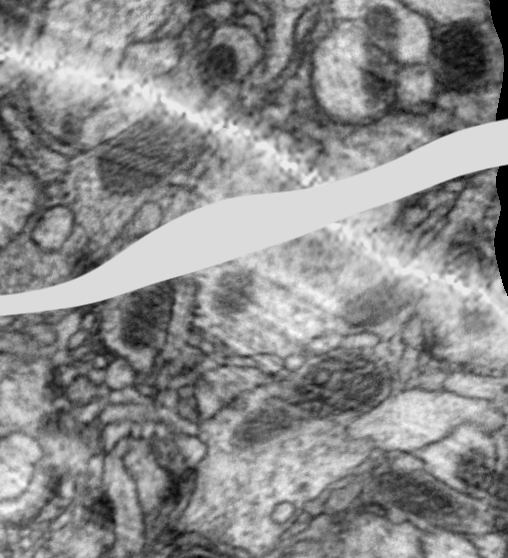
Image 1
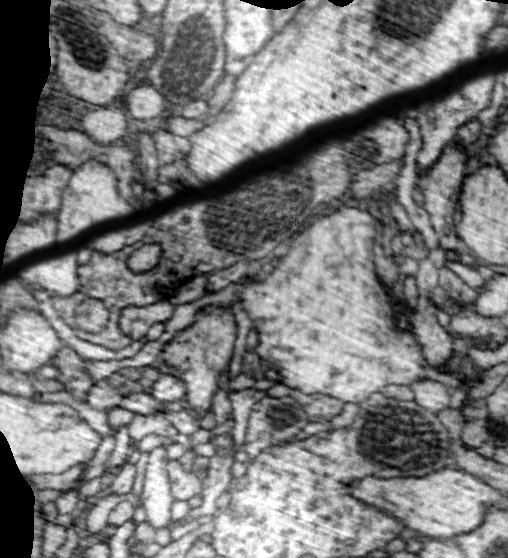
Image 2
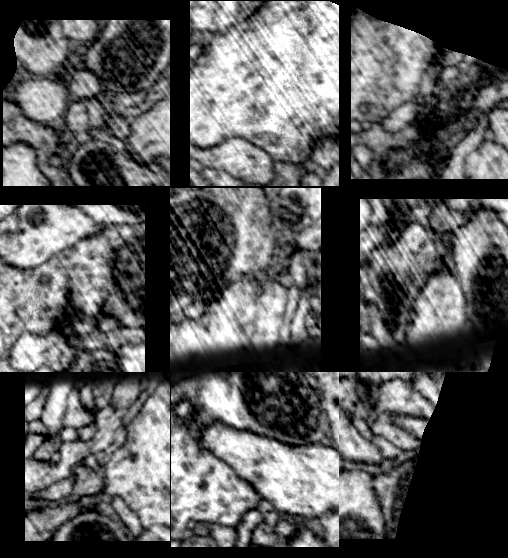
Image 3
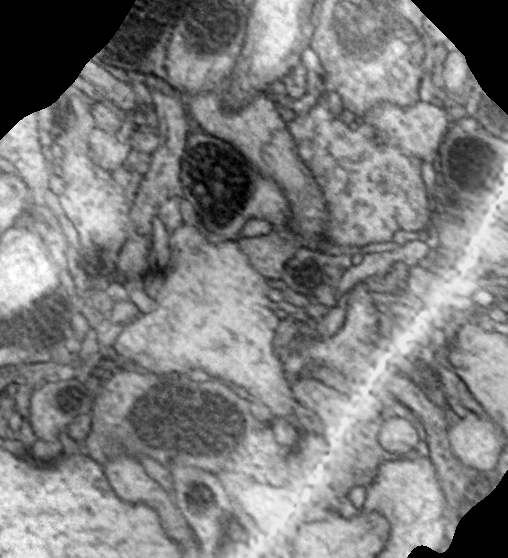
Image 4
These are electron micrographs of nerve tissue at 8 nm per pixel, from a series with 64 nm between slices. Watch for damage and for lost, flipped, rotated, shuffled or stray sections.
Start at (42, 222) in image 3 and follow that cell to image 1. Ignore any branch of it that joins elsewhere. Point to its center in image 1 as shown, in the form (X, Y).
(9, 203)

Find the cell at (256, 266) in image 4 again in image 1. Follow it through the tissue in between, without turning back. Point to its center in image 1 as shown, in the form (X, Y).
(269, 363)

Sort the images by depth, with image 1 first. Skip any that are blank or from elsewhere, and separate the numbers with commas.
1, 2, 3, 4

